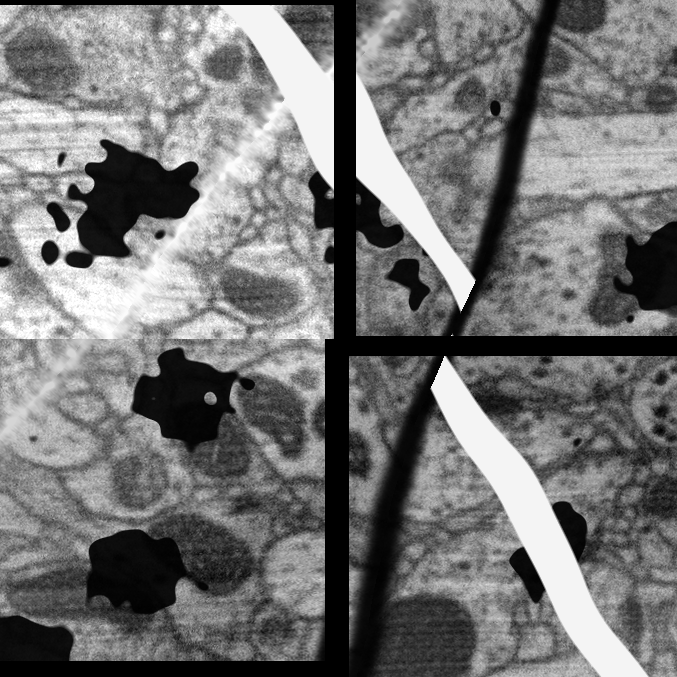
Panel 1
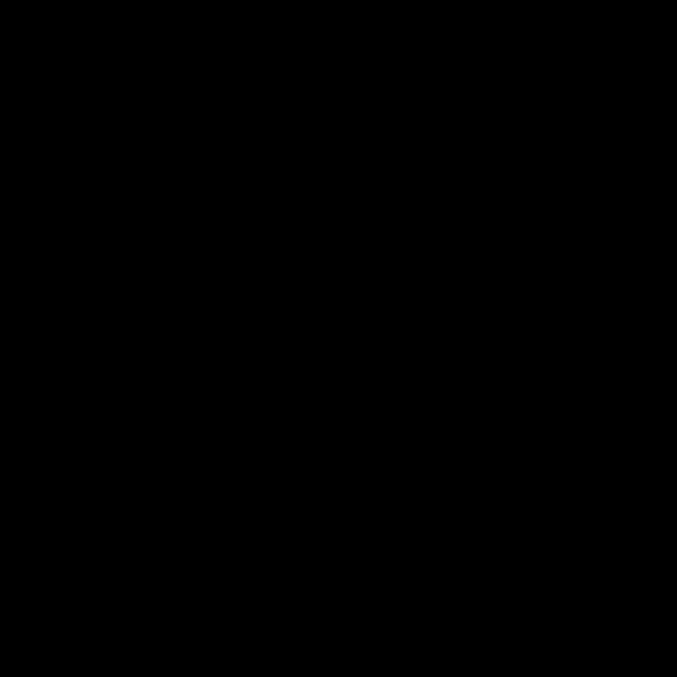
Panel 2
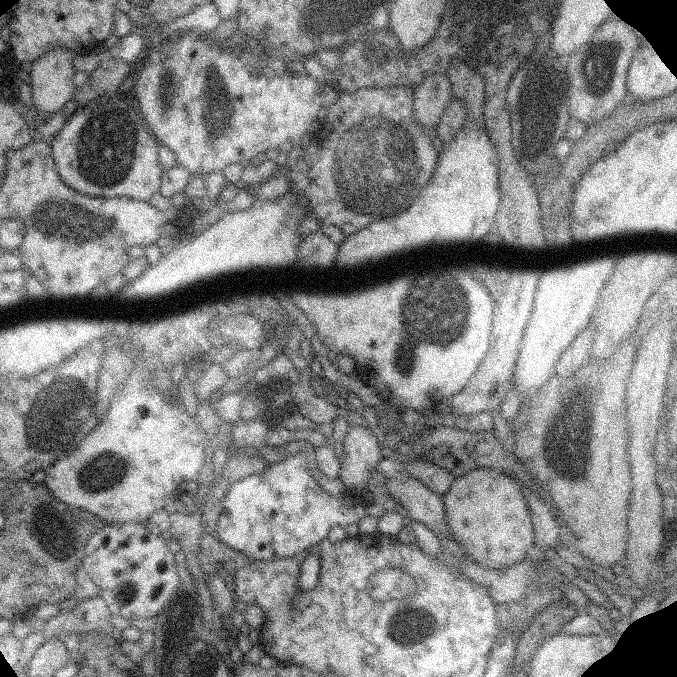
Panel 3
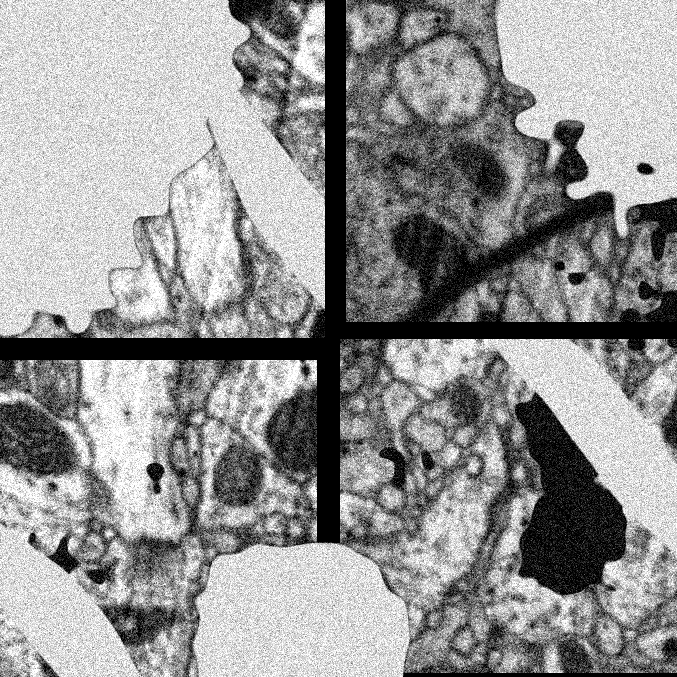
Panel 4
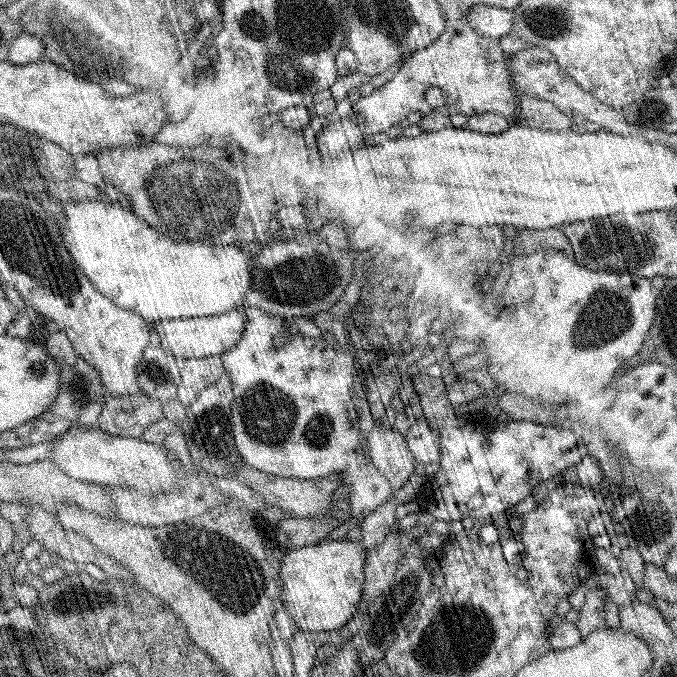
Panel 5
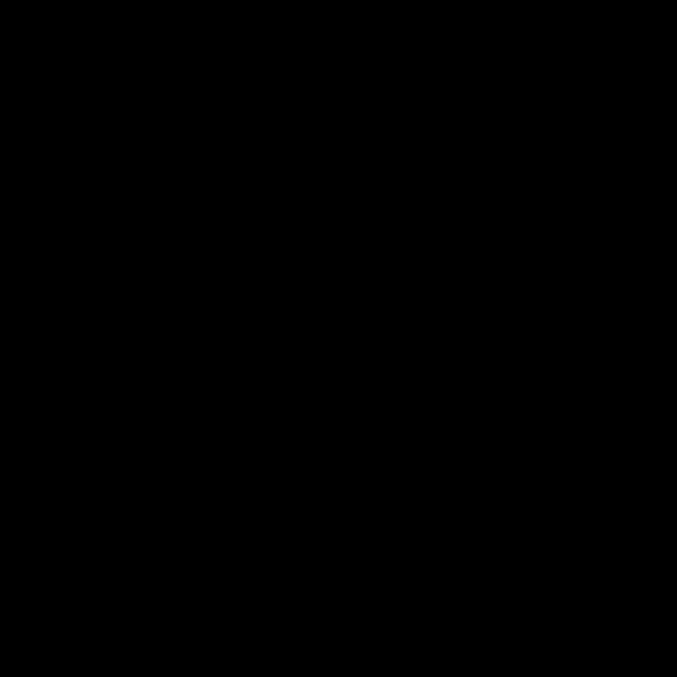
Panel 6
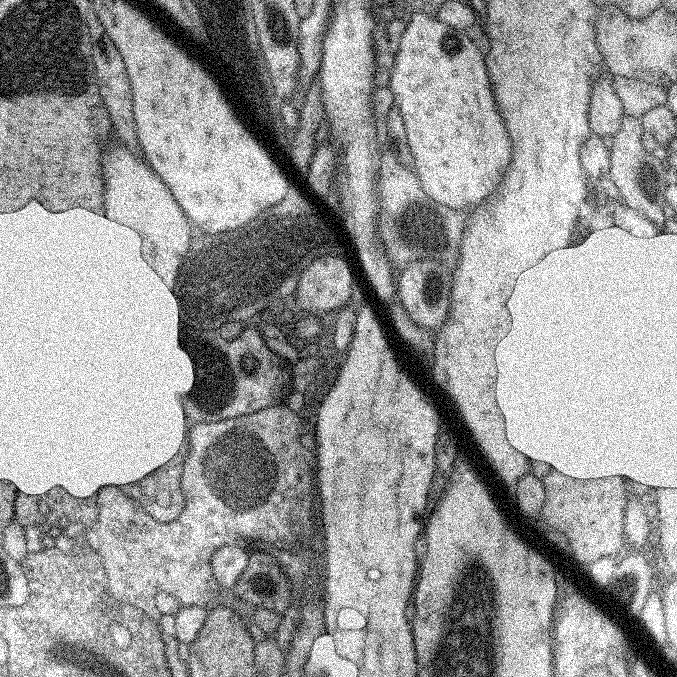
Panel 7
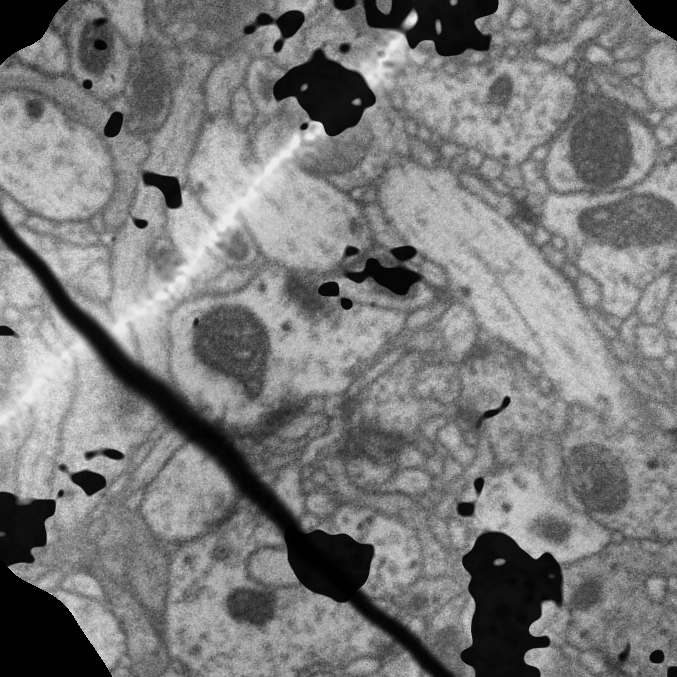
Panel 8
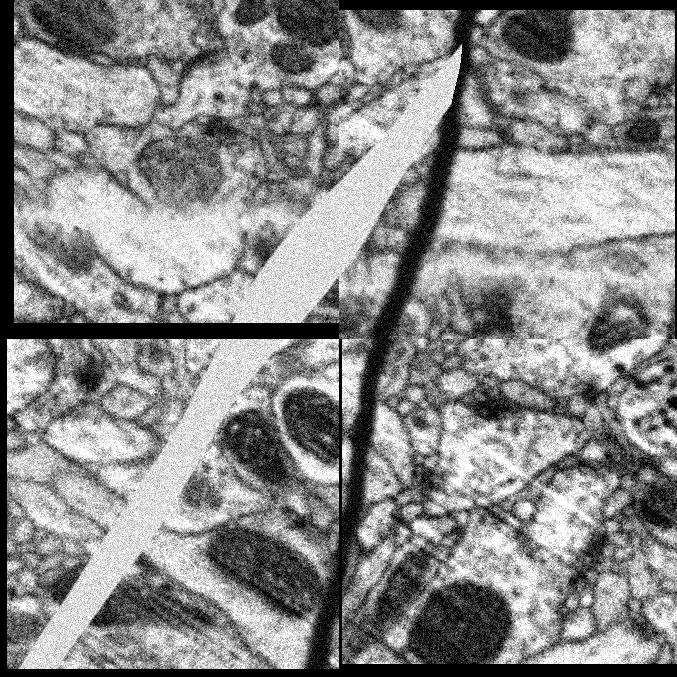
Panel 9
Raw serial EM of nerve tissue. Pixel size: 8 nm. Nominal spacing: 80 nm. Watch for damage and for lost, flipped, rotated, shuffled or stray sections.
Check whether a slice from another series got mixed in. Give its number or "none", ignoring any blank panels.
7

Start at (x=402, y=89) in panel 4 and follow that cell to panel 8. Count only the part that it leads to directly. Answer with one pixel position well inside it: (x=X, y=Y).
(x=197, y=486)

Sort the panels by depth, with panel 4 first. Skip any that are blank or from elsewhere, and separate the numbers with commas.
4, 1, 9, 5, 3, 8

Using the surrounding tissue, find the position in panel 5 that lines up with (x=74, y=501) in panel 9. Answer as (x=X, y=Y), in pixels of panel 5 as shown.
(x=67, y=516)

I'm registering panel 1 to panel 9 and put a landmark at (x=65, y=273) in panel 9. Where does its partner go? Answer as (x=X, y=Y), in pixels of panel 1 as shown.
(x=20, y=317)

